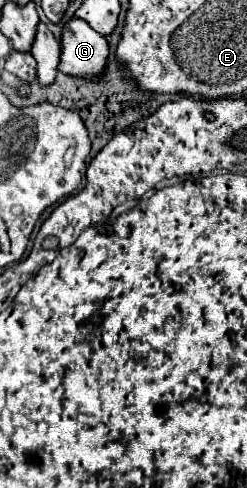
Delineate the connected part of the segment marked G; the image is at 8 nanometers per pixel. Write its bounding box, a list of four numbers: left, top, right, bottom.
[58,17,106,77]

